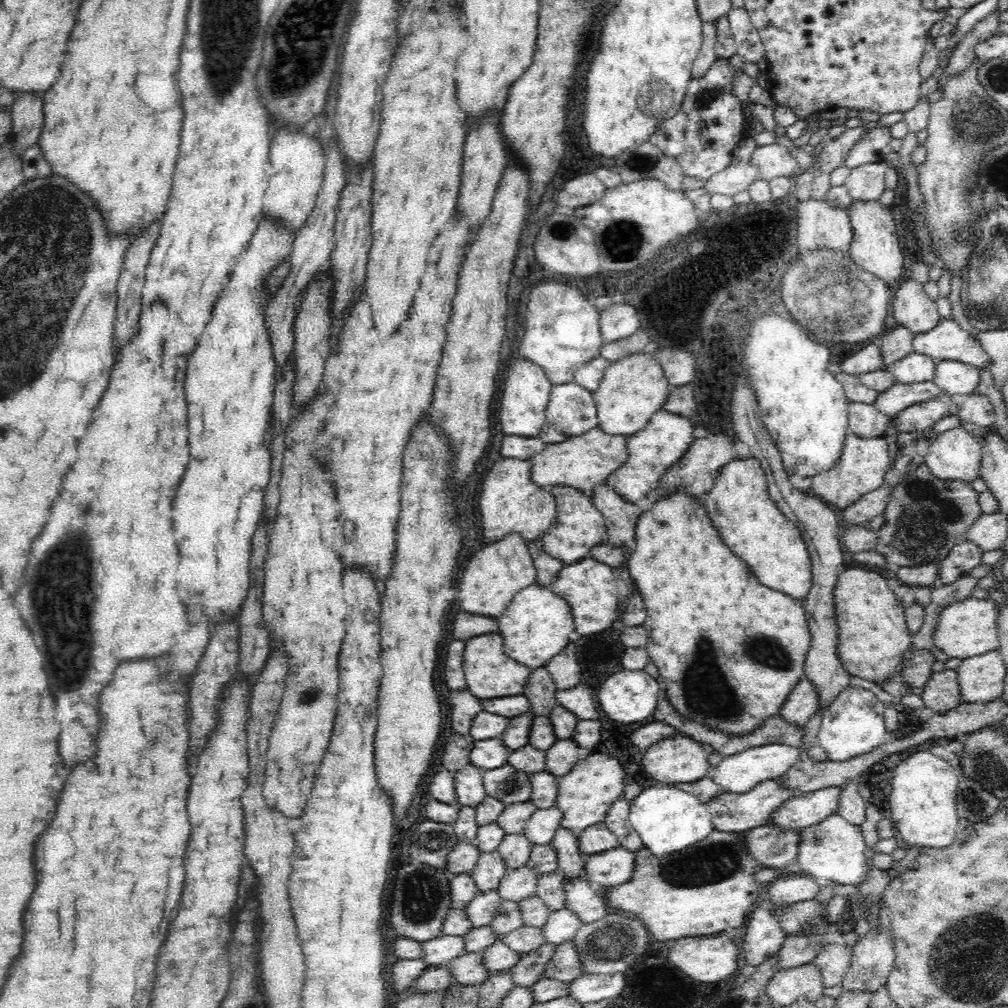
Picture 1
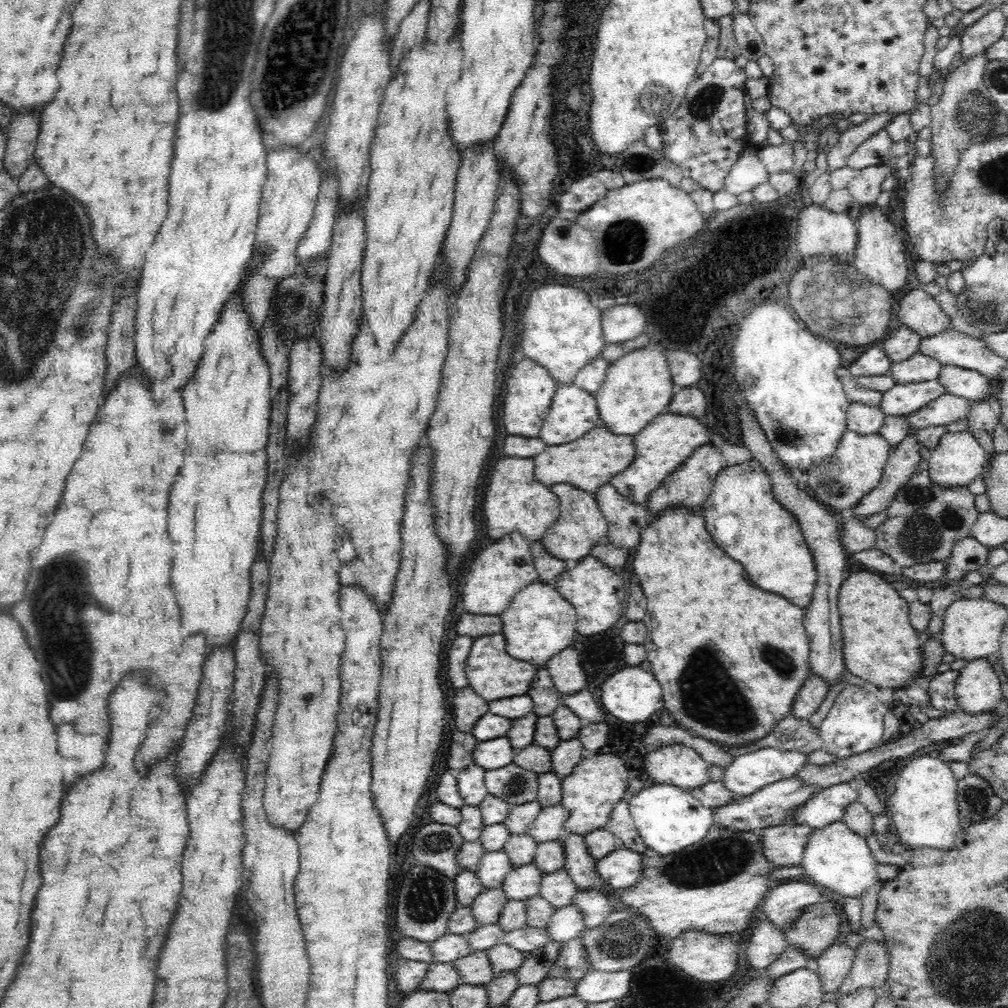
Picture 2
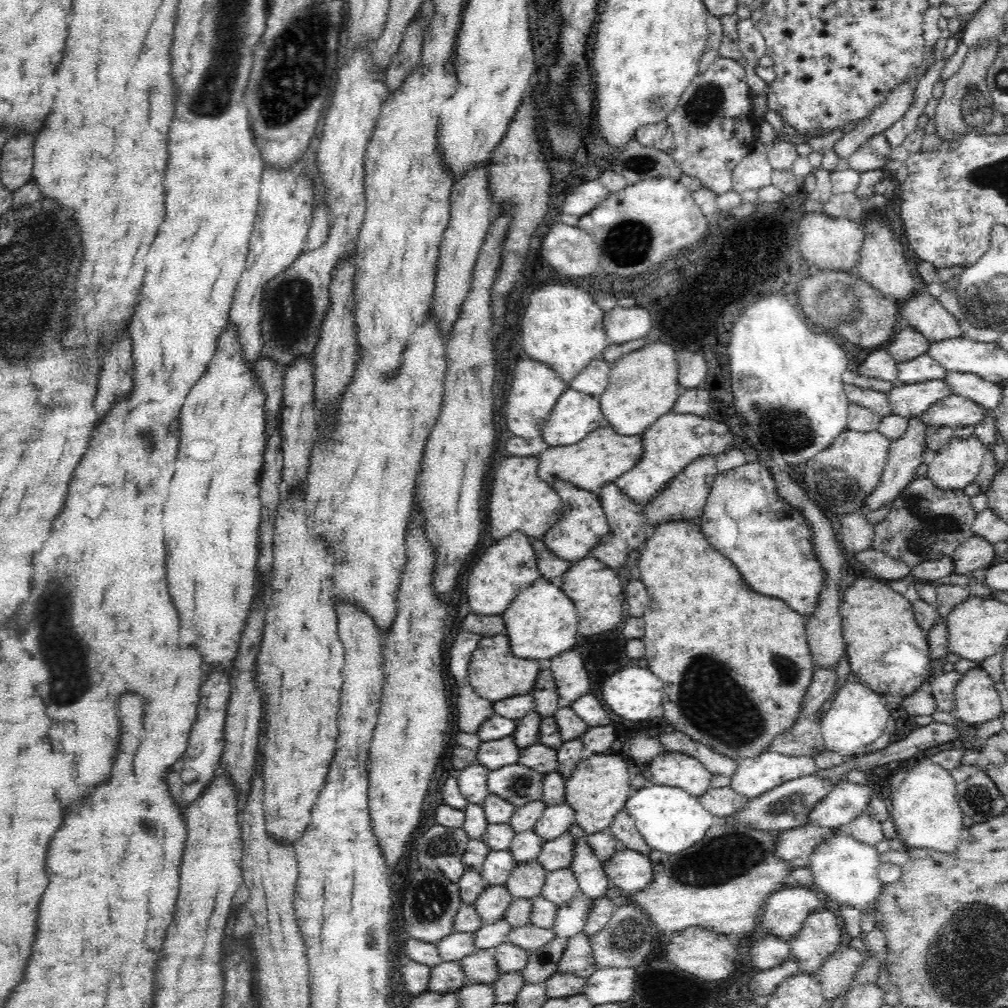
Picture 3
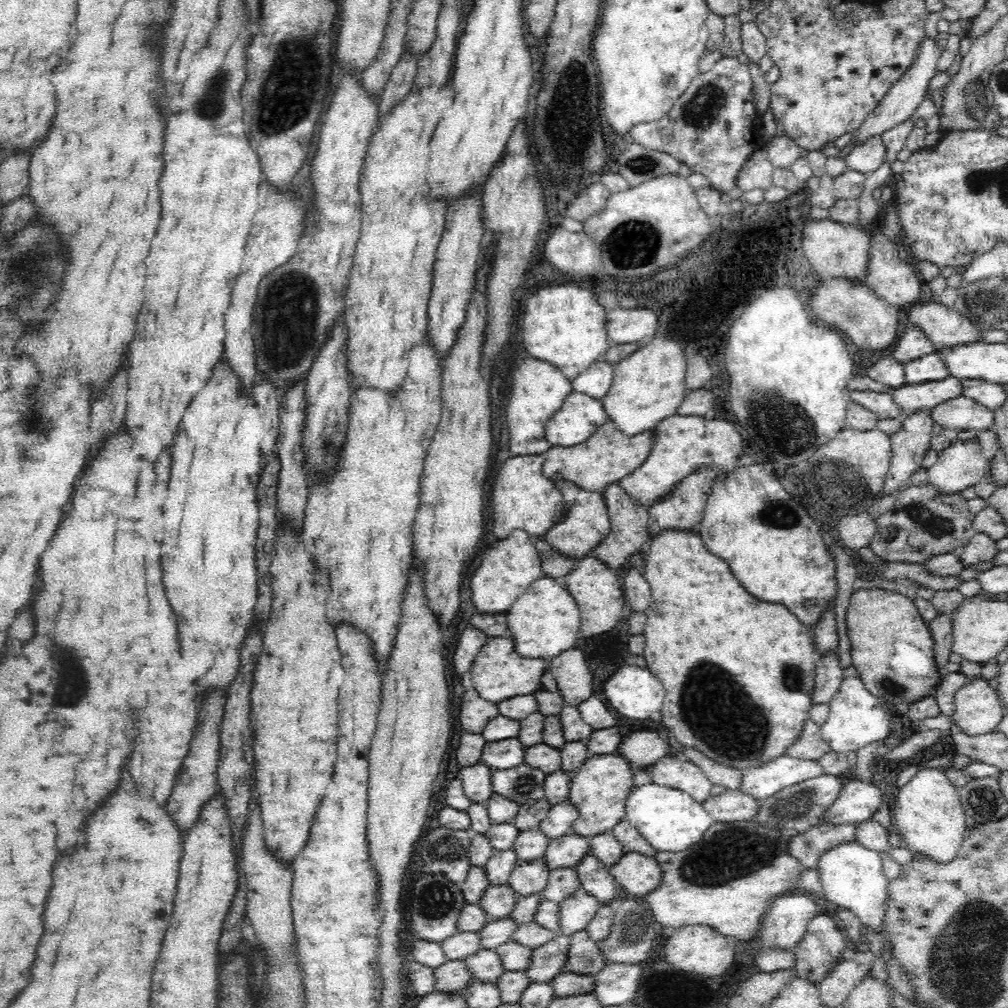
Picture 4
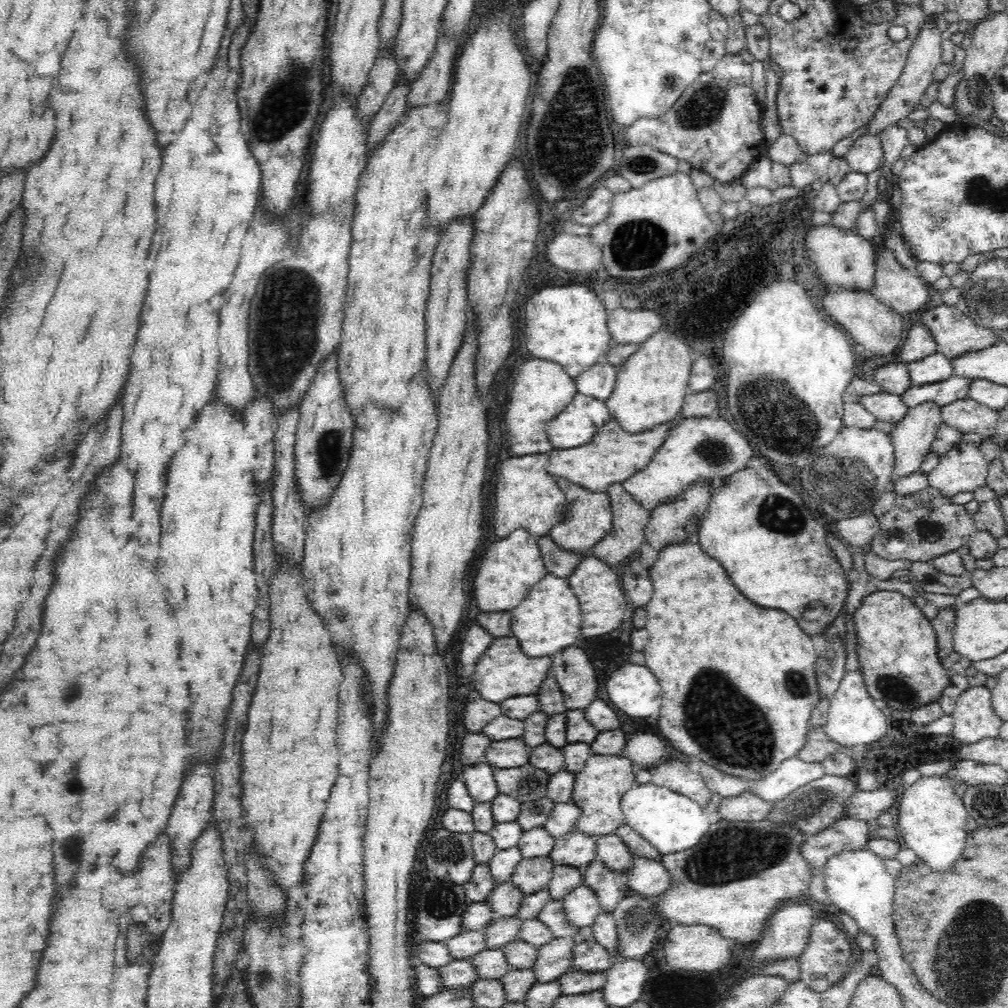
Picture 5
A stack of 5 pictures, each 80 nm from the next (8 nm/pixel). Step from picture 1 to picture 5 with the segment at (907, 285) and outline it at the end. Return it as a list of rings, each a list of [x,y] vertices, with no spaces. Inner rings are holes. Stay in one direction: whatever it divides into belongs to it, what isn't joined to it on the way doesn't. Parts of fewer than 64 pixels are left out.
[[[937,304],[922,310],[920,323],[934,337],[938,351],[949,360],[985,351],[996,344],[996,334],[991,329],[977,326],[970,317],[955,306]]]

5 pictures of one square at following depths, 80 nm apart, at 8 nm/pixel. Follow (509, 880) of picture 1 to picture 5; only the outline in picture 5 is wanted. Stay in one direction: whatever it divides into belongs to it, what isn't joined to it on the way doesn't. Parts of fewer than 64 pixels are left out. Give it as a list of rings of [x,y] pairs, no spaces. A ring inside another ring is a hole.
[[[549,857],[523,858],[517,865],[509,882],[525,895],[548,887],[554,869]]]

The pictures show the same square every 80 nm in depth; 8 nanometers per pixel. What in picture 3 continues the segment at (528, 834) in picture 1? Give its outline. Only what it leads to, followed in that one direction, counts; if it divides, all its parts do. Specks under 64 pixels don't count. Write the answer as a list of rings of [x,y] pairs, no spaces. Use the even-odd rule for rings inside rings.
[[[566,804],[547,806],[542,818],[532,828],[534,833],[542,838],[542,841],[550,841],[569,832],[574,823],[576,813]]]

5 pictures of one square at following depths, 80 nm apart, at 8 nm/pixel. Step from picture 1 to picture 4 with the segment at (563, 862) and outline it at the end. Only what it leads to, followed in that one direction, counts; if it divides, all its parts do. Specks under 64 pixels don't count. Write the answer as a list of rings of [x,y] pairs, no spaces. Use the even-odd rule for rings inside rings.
[[[588,853],[577,865],[575,868],[580,885],[590,896],[599,900],[602,905],[617,903],[620,897],[616,894],[616,881],[598,858]]]

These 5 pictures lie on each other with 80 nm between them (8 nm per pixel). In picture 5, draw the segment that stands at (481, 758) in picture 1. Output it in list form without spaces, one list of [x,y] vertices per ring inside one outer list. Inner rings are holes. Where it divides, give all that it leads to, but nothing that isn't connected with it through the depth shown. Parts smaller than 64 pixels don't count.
[[[521,737],[492,741],[483,761],[493,768],[518,768],[529,762],[530,747]]]

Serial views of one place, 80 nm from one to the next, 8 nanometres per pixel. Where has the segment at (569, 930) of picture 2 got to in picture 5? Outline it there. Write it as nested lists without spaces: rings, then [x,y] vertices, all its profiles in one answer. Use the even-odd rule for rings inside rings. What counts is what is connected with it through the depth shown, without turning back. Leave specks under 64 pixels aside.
[[[584,884],[568,892],[562,901],[568,921],[578,928],[591,926],[601,911],[596,893]]]

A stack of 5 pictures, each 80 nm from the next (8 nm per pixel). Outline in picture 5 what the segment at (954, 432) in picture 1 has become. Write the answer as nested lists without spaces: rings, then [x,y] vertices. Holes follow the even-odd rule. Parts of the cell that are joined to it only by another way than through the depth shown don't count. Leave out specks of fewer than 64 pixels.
[[[958,441],[944,455],[939,455],[939,459],[938,466],[927,475],[927,480],[944,496],[973,492],[986,484],[989,463],[976,443]]]

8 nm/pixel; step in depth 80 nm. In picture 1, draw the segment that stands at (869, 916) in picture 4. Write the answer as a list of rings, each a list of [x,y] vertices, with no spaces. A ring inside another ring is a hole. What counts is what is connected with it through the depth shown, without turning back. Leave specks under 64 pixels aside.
[[[832,814],[824,818],[818,825],[812,824],[800,831],[800,846],[798,858],[793,860],[784,869],[786,874],[796,873],[810,876],[816,882],[841,886],[860,886],[868,874],[865,865],[864,851],[867,848],[866,840],[856,826],[852,826],[840,814]]]

